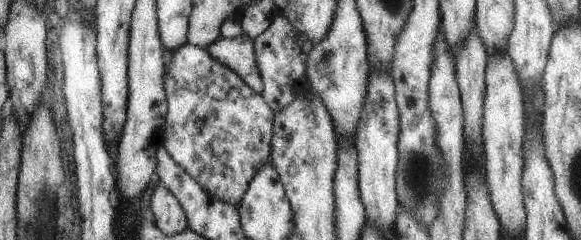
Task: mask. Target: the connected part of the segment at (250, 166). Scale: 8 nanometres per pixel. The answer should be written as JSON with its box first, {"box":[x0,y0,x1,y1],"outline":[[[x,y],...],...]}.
{"box":[160,43,274,206],"outline":[[[188,43],[172,52],[165,69],[163,88],[167,112],[160,131],[160,143],[175,164],[212,197],[236,206],[256,170],[269,159],[274,111],[261,94],[254,93],[234,71],[216,61],[205,48],[195,48]]]}

